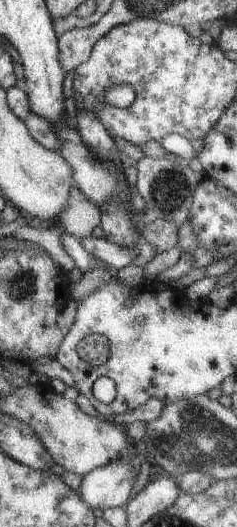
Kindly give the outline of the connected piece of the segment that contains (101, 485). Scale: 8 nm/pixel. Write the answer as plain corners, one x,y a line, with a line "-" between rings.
130,458
116,459
85,475
78,493
85,503
104,511
109,507
126,505
135,481
137,475
133,471

